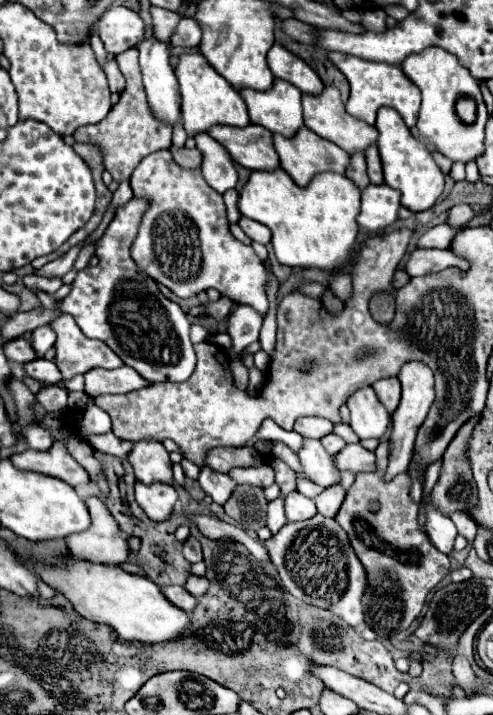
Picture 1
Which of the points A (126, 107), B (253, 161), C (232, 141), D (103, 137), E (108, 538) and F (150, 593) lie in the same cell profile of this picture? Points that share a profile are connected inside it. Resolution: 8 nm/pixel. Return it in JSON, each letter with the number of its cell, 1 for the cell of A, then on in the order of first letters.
{"A":1,"B":2,"C":2,"D":1,"E":3,"F":4}

